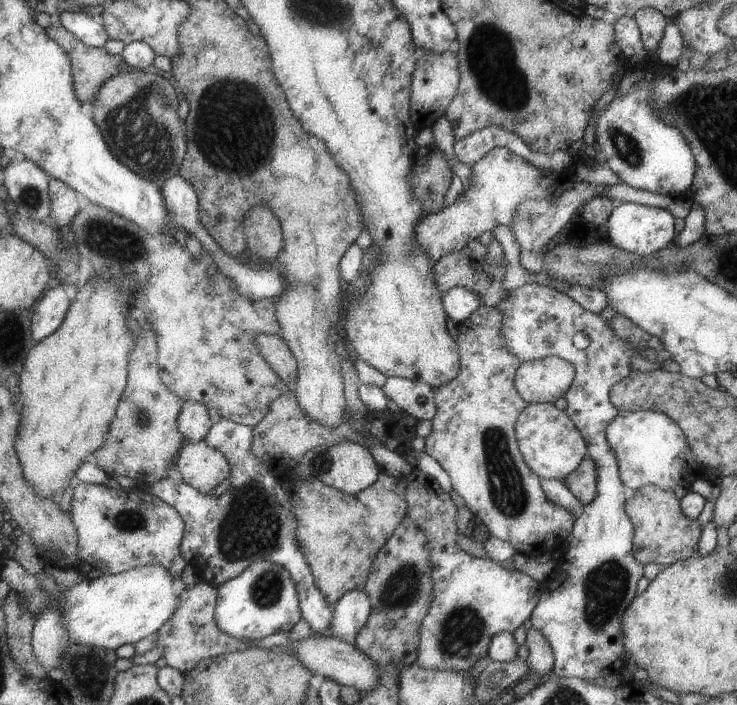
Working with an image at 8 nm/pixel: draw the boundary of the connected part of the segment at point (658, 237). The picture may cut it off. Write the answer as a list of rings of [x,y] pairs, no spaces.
[[[619,203],[608,216],[606,230],[612,245],[637,256],[651,255],[661,250],[676,236],[673,218],[667,209],[637,203]]]

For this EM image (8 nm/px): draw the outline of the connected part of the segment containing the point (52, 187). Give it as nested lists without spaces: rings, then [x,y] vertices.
[[[50,177],[49,180],[49,193],[50,211],[48,212],[49,220],[53,220],[55,225],[53,228],[63,228],[69,224],[69,220],[75,216],[79,210],[77,203],[76,190],[69,188],[64,182]]]

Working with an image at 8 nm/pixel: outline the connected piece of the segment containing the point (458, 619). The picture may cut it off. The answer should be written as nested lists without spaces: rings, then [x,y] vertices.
[[[410,479],[410,482],[406,484],[404,488],[406,496],[406,514],[403,519],[409,519],[414,521],[419,529],[426,533],[429,537],[429,548],[431,549],[431,564],[435,564],[435,600],[431,599],[431,612],[427,611],[427,616],[423,617],[418,630],[418,640],[419,640],[419,660],[415,659],[414,662],[417,663],[421,668],[424,669],[437,669],[437,670],[448,670],[448,671],[467,671],[471,670],[473,664],[480,657],[484,657],[489,648],[490,640],[499,631],[507,631],[512,633],[515,628],[521,626],[521,624],[531,616],[535,606],[538,604],[538,600],[542,596],[543,584],[534,581],[531,577],[528,577],[525,573],[516,571],[508,571],[501,568],[495,561],[491,559],[481,559],[467,555],[457,544],[455,543],[455,538],[457,538],[457,527],[455,527],[455,516],[457,516],[457,506],[451,500],[448,492],[441,491],[438,487],[432,488],[430,486],[421,486],[421,488],[416,488],[413,485],[414,480]]]

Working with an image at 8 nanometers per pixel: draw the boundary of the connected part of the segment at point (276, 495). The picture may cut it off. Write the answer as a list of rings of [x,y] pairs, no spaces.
[[[223,418],[210,426],[205,439],[201,441],[219,451],[230,464],[230,485],[225,492],[219,496],[204,495],[176,476],[155,481],[145,487],[147,492],[177,510],[184,520],[185,532],[180,548],[186,564],[192,566],[199,581],[210,583],[216,588],[241,574],[255,561],[268,560],[279,564],[287,569],[297,586],[302,618],[309,623],[315,635],[325,636],[330,627],[334,605],[326,600],[314,583],[310,565],[302,555],[296,536],[297,518],[290,508],[290,494],[295,484],[285,484],[289,480],[297,480],[296,461],[289,460],[287,468],[274,466],[268,470],[265,461],[251,452],[253,428]]]

